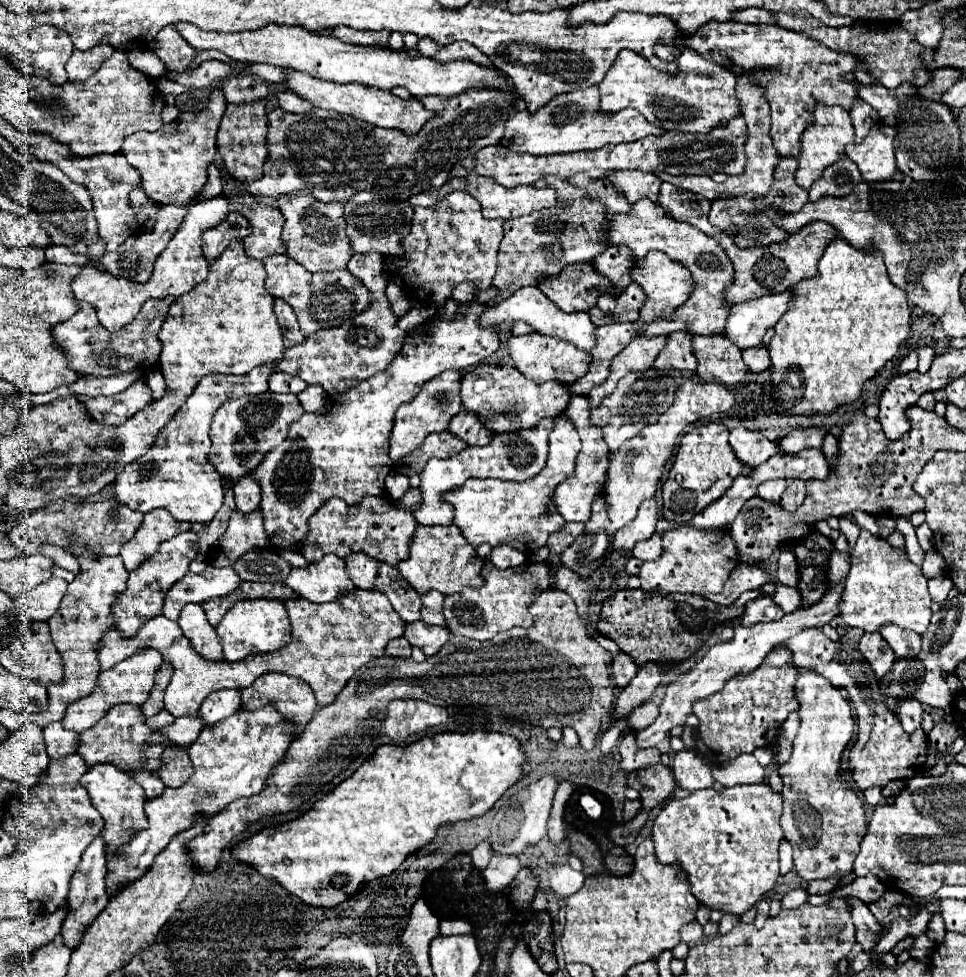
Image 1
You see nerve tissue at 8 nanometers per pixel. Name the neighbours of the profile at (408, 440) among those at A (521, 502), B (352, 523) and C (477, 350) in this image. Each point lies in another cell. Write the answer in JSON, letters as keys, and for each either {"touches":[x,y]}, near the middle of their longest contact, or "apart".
{"A":"apart","B":"apart","C":{"touches":[406,402]}}

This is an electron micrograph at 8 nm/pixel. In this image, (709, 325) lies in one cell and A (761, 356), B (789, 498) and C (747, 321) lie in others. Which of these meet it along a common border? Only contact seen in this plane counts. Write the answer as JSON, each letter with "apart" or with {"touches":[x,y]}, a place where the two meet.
{"A":"apart","B":"apart","C":{"touches":[725,320]}}

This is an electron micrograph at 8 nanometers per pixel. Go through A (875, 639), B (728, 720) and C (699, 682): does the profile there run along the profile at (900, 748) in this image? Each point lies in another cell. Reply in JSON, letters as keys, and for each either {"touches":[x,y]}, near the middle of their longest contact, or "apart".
{"A":{"touches":[868,662]},"B":{"touches":[791,656]},"C":{"touches":[800,632]}}

